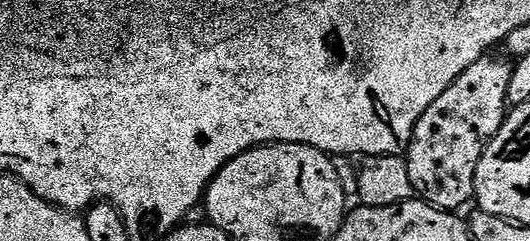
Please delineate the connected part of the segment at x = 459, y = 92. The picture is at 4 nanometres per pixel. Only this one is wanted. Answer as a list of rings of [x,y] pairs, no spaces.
[[[486,55],[471,63],[471,67],[467,67],[463,75],[459,75],[459,79],[455,79],[455,83],[451,83],[447,91],[443,91],[443,95],[439,95],[439,99],[427,107],[427,111],[423,111],[413,132],[407,154],[413,191],[420,200],[437,209],[457,211],[460,205],[468,201],[470,204],[474,200],[475,171],[479,167],[479,159],[483,159],[489,140],[501,130],[506,119],[514,62],[504,56],[493,56],[497,55]]]

